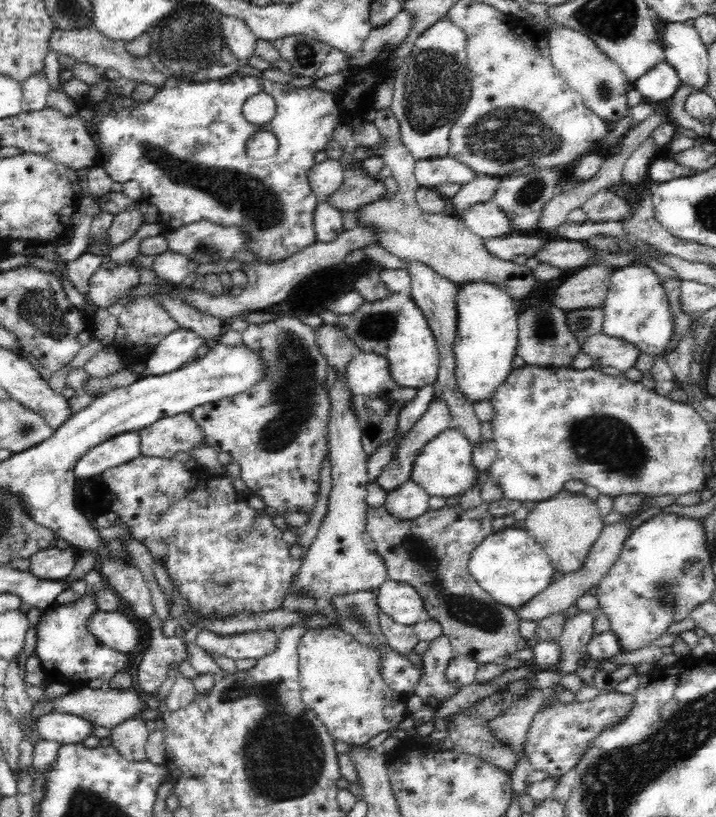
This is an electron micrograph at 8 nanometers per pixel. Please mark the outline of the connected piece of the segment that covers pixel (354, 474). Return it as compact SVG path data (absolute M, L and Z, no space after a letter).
M322 323L317 326L316 343L320 346L320 352L327 359L327 363L338 372L338 384L329 388L331 410L330 421L327 426L327 445L329 446L328 458L331 466L331 482L332 489L329 493L329 503L327 505L326 514L324 515L321 525L317 532L316 538L310 549L302 558L300 569L294 575L294 580L290 586L290 592L295 593L296 601L298 597L312 597L313 601L323 599L331 601L332 597L339 597L346 593L376 591L380 585L389 580L389 569L385 567L385 561L377 552L371 552L367 548L367 536L365 532L367 517L367 484L370 478L367 475L368 455L364 453L364 445L361 439L360 423L356 418L356 413L352 410L352 396L349 396L348 389L344 386L344 372L348 362L352 360L352 356L362 353L353 342L349 341L344 334L344 329L336 327L336 325L328 325Z

